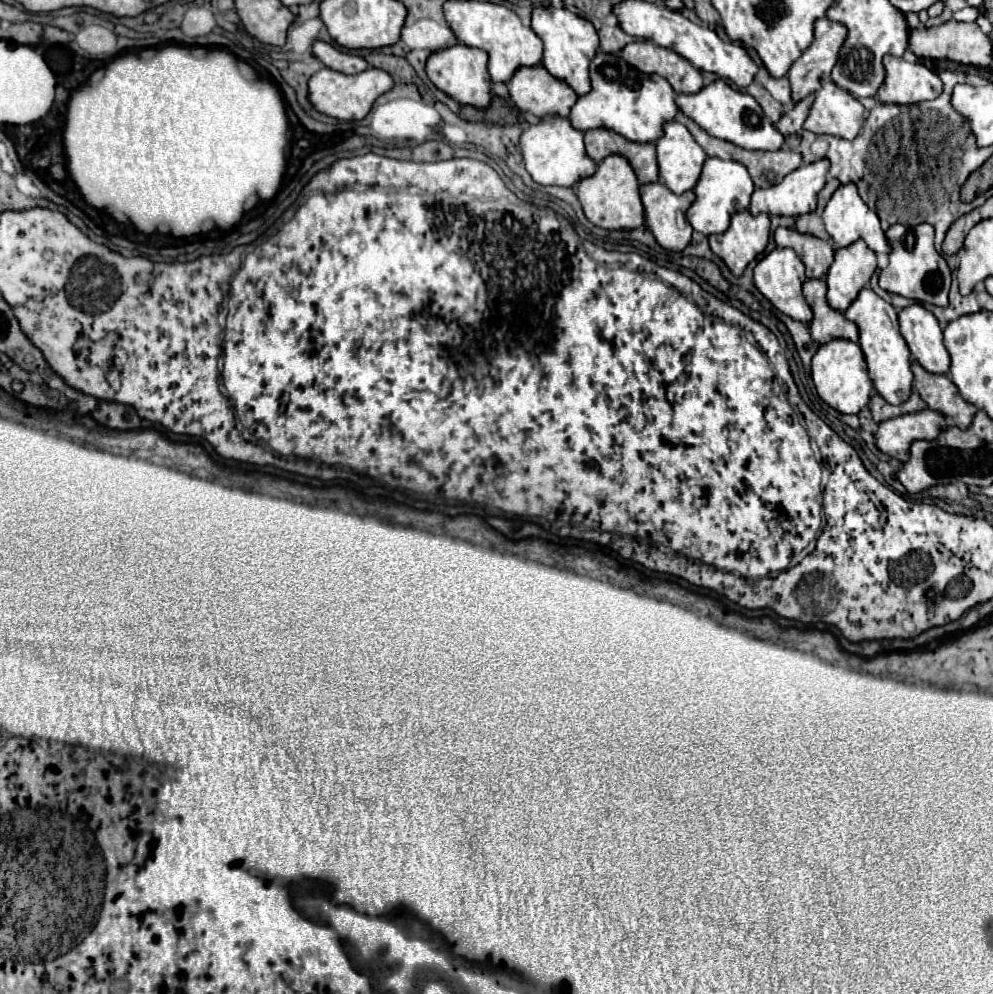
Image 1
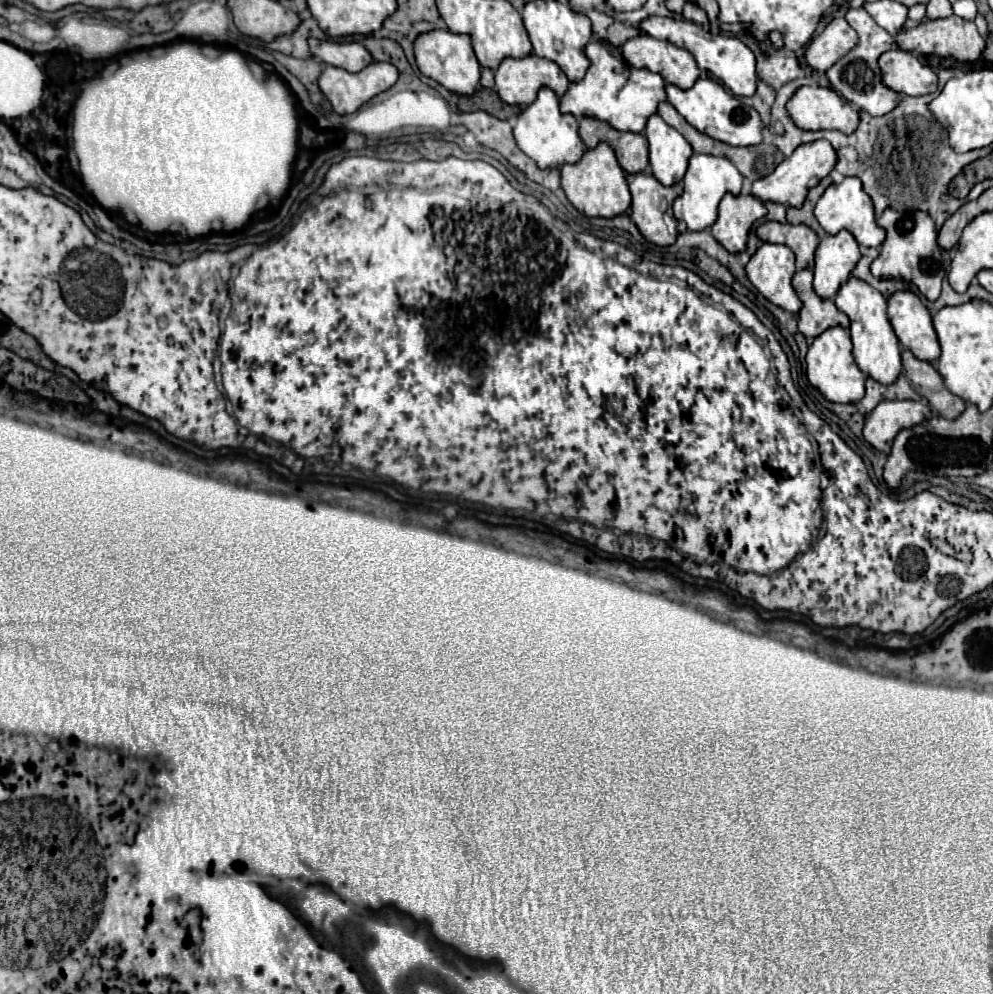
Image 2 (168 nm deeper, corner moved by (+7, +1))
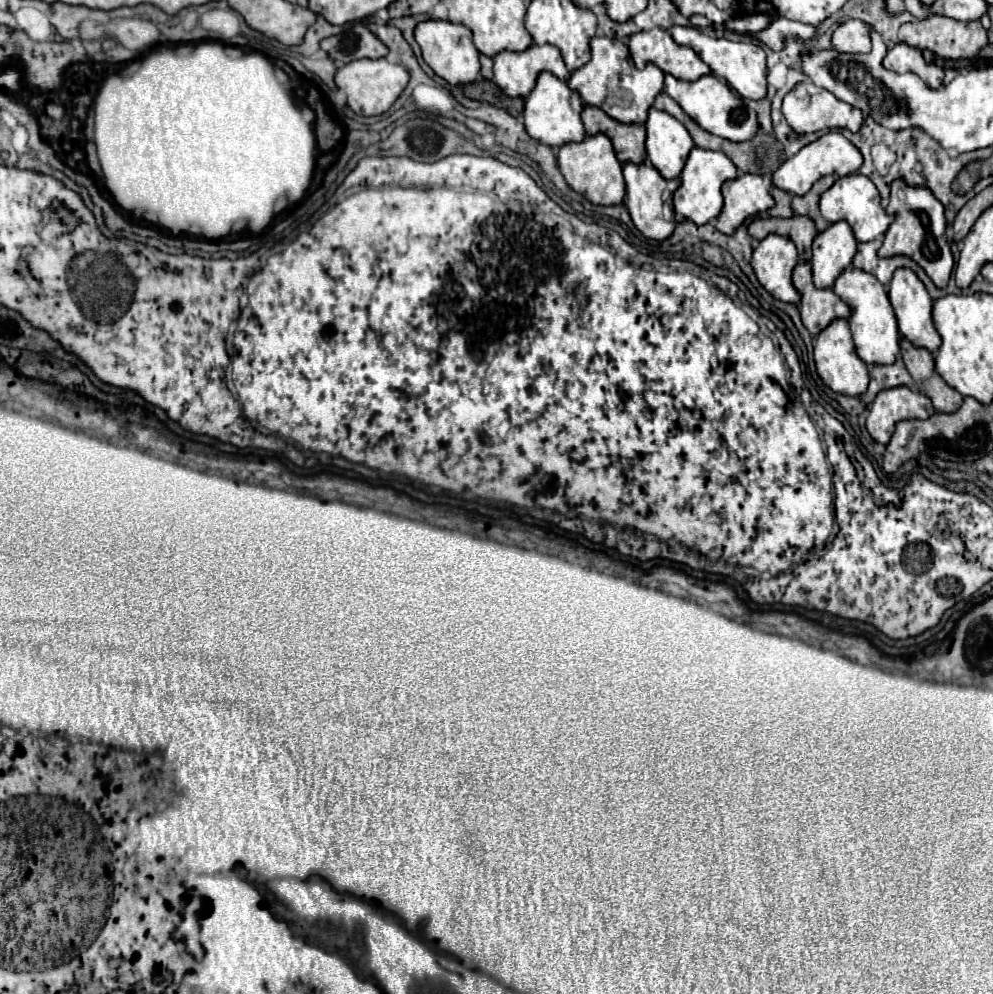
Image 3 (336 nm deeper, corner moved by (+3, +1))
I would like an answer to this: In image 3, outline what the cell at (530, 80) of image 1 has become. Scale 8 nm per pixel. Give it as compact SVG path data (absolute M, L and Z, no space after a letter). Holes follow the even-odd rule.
M532 44L524 52L502 50L494 56L494 82L508 96L526 98L544 70L562 80L568 78L568 68L556 46Z

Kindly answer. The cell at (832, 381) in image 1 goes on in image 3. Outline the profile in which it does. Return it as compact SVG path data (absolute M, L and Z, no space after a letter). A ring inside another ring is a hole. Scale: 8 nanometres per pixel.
M838 318L830 326L826 326L814 340L814 360L816 360L816 370L820 378L824 380L826 386L830 386L834 392L846 394L846 396L860 396L866 392L870 376L866 364L858 358L852 334L848 328L848 322Z

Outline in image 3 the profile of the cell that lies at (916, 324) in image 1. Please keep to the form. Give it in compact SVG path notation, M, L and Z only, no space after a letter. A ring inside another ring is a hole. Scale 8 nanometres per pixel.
M898 268L890 280L888 296L892 302L892 308L896 312L898 328L906 340L910 340L914 346L922 346L930 352L936 352L940 348L940 336L932 324L932 298L926 292L920 278L910 268Z

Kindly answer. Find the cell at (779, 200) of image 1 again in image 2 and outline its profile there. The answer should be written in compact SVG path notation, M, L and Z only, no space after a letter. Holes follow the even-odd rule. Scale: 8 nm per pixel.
M816 140L810 144L802 144L770 176L756 180L752 184L750 194L762 202L778 202L778 204L786 204L792 208L800 208L806 200L808 190L816 186L824 176L830 174L830 170L834 168L834 162L836 162L836 152L828 140Z

